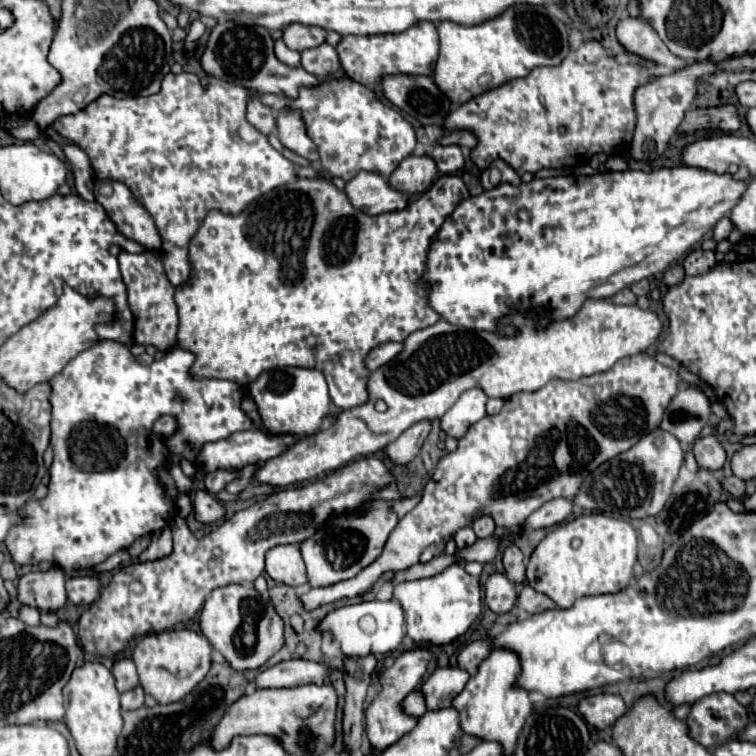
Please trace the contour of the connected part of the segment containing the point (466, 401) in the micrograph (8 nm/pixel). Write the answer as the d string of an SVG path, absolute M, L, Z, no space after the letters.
M471 388L461 394L457 404L445 412L441 418L441 430L449 436L461 438L467 428L481 418L485 418L485 404L489 396L481 388Z

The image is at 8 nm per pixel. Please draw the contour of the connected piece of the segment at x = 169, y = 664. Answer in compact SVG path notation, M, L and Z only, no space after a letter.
M167 630L143 636L133 648L133 662L137 666L139 682L147 694L151 694L159 704L171 704L187 696L209 672L211 668L211 642L197 634L195 630Z

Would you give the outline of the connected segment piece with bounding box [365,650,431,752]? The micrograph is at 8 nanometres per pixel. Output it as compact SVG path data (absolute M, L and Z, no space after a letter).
M411 650L411 652L403 652L389 668L383 670L381 680L379 680L383 690L375 696L375 700L371 702L371 706L365 712L365 716L367 716L367 736L369 736L371 748L375 752L385 750L389 744L397 742L405 732L409 732L413 728L413 724L417 724L417 720L413 720L413 718L409 718L407 714L401 712L401 700L421 682L421 676L425 674L429 660L431 660L429 650Z

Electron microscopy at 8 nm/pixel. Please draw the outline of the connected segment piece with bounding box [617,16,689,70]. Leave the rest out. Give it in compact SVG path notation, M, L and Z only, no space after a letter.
M627 16L627 18L619 20L617 38L629 52L639 54L641 58L653 60L657 64L663 64L663 66L669 66L675 70L689 66L687 60L671 54L669 48L665 48L665 44L659 40L657 32L641 16L637 16L637 18Z

